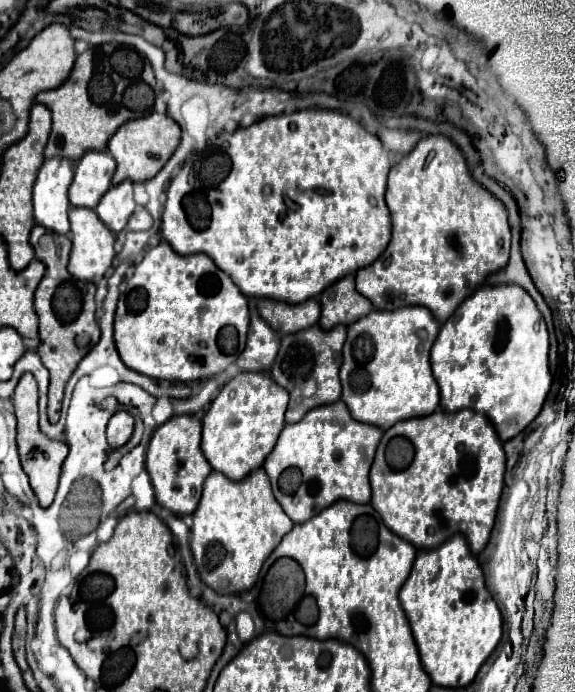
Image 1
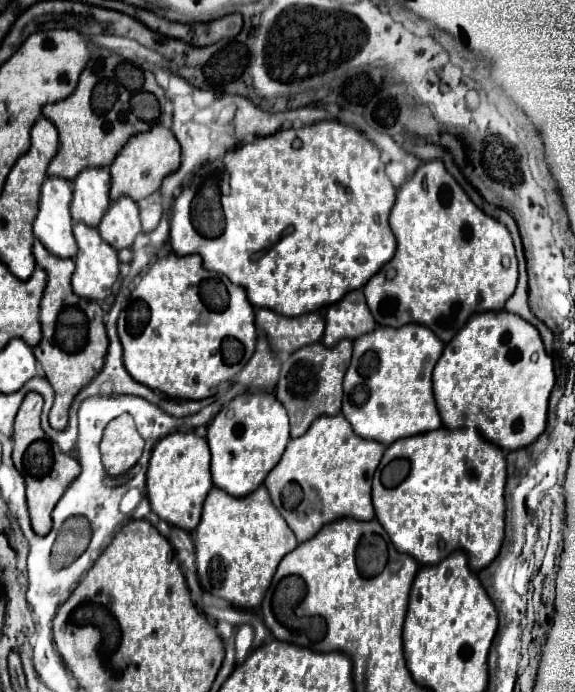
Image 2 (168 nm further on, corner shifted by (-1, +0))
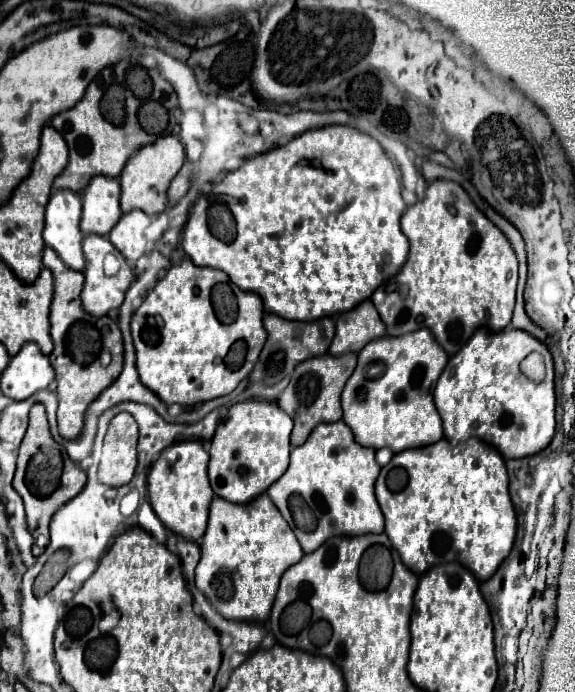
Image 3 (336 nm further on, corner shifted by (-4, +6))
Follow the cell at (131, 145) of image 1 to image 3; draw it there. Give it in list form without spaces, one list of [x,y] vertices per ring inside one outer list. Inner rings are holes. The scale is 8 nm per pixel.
[[[166,135],[160,137],[156,143],[142,147],[124,167],[120,175],[120,187],[122,187],[122,213],[130,213],[134,209],[144,211],[146,215],[158,215],[166,211],[168,207],[168,187],[174,175],[182,169],[186,161],[184,145],[174,137]]]

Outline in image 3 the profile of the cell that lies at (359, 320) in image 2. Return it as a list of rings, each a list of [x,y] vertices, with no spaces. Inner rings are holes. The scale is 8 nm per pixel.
[[[364,301],[352,311],[340,313],[334,321],[336,321],[336,337],[328,351],[334,357],[344,353],[360,353],[368,341],[386,335],[386,327],[372,301]]]

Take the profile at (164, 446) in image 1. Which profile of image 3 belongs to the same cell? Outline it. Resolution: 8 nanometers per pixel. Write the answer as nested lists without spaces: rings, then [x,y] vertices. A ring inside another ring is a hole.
[[[200,441],[174,443],[162,451],[160,459],[152,465],[148,473],[148,501],[164,523],[176,535],[182,535],[190,541],[200,541],[208,525],[208,509],[214,499],[214,491],[208,483],[206,475],[208,467],[208,451]]]

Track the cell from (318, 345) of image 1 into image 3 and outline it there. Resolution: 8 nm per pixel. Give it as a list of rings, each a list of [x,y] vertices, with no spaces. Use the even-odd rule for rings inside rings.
[[[326,353],[326,355],[320,355],[312,361],[304,361],[294,369],[288,387],[284,389],[284,393],[278,399],[278,407],[282,411],[286,411],[294,421],[292,447],[302,445],[316,425],[336,423],[342,419],[340,393],[344,389],[344,383],[352,375],[354,367],[356,367],[356,355],[352,355],[352,353],[342,355],[342,357],[332,357]]]

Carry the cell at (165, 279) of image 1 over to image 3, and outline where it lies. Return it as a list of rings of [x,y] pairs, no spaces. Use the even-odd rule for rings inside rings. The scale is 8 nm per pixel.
[[[184,259],[180,265],[172,265],[168,269],[168,273],[156,283],[156,287],[144,297],[142,305],[136,309],[134,317],[132,317],[132,337],[134,337],[134,347],[136,347],[136,367],[140,373],[142,383],[156,393],[166,405],[196,405],[196,403],[204,403],[222,395],[232,393],[238,383],[242,379],[246,379],[250,375],[250,371],[254,369],[258,355],[260,355],[260,347],[264,347],[266,341],[266,331],[264,325],[260,327],[260,319],[264,317],[264,309],[260,313],[262,301],[260,297],[256,297],[254,293],[244,293],[240,289],[236,289],[234,285],[230,285],[234,297],[236,297],[236,317],[222,321],[212,305],[212,291],[216,285],[220,283],[230,283],[228,277],[222,271],[210,269],[210,267],[196,267],[190,259]],[[236,341],[244,341],[248,347],[246,353],[246,363],[242,363],[240,369],[230,371],[224,363],[230,347]]]

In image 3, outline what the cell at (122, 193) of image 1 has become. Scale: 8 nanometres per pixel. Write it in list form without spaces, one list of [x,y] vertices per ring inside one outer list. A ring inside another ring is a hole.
[[[140,211],[126,213],[110,231],[108,239],[130,263],[136,263],[146,253],[148,241],[144,237],[144,231],[148,225],[150,225],[150,217],[146,213]]]

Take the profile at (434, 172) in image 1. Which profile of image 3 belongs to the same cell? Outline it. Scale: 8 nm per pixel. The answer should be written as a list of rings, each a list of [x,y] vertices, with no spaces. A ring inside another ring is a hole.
[[[428,183],[426,199],[402,215],[402,231],[410,241],[410,257],[392,281],[372,295],[388,335],[400,337],[426,327],[452,357],[476,329],[502,331],[510,325],[518,283],[516,255],[506,235],[478,211],[458,183]]]

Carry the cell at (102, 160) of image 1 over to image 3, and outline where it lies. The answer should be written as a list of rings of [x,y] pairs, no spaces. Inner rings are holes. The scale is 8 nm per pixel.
[[[94,177],[82,191],[82,221],[84,235],[106,237],[122,217],[120,211],[120,185],[112,177]]]

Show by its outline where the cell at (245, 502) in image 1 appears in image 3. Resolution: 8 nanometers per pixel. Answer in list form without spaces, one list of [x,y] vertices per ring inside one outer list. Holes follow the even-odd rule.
[[[264,493],[256,497],[248,505],[234,505],[230,501],[224,501],[222,497],[214,497],[210,505],[210,519],[208,519],[208,529],[202,537],[202,559],[196,567],[196,587],[208,597],[208,603],[224,617],[230,621],[254,621],[254,623],[266,623],[270,617],[272,603],[276,599],[276,591],[280,585],[282,573],[298,563],[304,553],[302,547],[292,533],[290,525],[284,521],[276,505],[272,505],[270,497]]]

